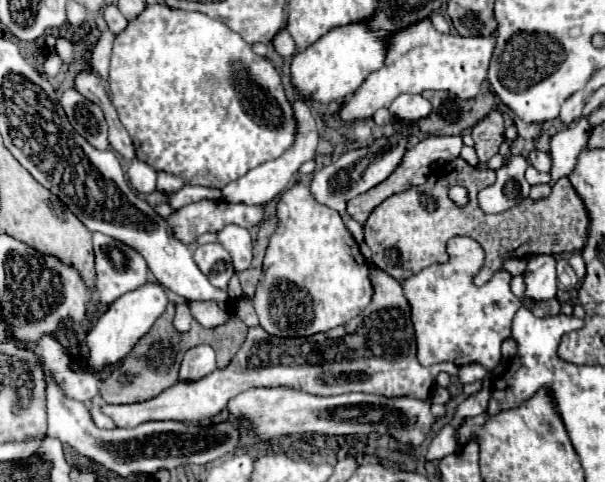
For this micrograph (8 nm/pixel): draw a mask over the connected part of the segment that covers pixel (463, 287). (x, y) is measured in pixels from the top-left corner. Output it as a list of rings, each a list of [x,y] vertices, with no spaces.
[[[453,237],[447,243],[449,261],[431,265],[421,273],[403,281],[403,293],[411,305],[411,321],[415,327],[417,359],[421,365],[453,361],[459,367],[481,363],[489,371],[501,359],[501,343],[511,337],[511,321],[523,305],[509,289],[509,273],[495,273],[483,287],[473,285],[473,275],[483,265],[483,249],[469,237]]]

